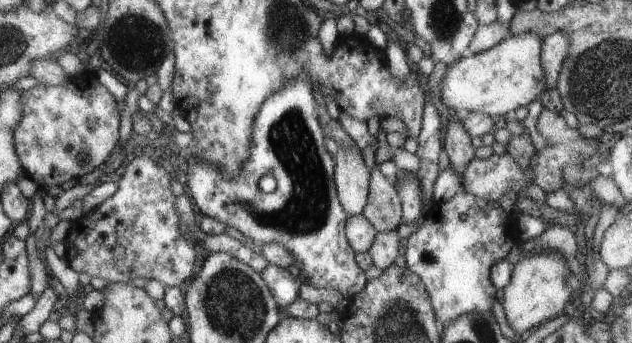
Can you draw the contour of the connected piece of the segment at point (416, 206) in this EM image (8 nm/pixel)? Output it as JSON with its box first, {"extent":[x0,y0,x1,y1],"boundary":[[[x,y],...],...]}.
{"extent":[394,171,424,223],"boundary":[[[399,171],[394,177],[395,188],[401,195],[402,219],[401,223],[414,223],[424,215],[421,199],[422,189],[416,174]]]}

